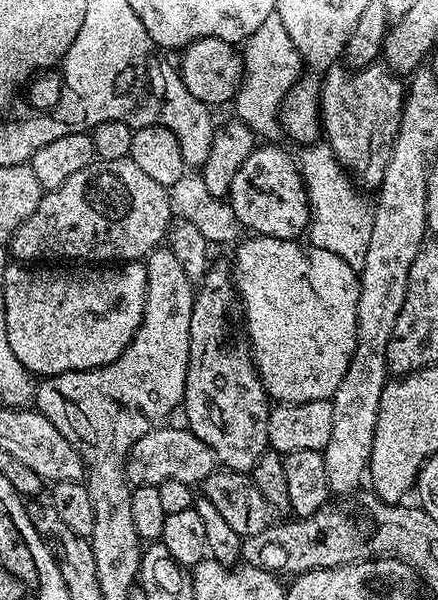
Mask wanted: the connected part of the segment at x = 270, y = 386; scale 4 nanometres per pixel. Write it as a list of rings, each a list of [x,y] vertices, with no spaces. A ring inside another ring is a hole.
[[[251,235],[234,252],[232,268],[234,273],[234,287],[238,289],[240,303],[244,313],[244,331],[250,341],[250,351],[254,357],[254,365],[258,367],[258,376],[271,401],[279,404],[303,404],[309,400],[329,400],[333,396],[336,386],[340,386],[340,378],[344,378],[344,372],[348,370],[348,362],[356,350],[356,310],[360,290],[358,289],[359,273],[344,258],[332,254],[332,250],[318,248],[309,242],[298,240],[281,240],[280,238],[268,238],[267,236]]]

